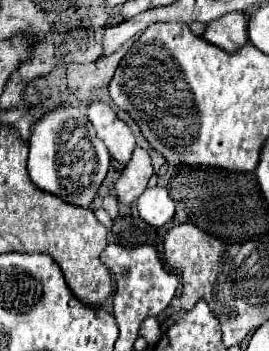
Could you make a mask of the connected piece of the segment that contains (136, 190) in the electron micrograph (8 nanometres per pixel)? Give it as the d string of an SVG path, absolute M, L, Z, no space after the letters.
M135 148L131 162L125 166L121 178L115 182L115 192L119 202L127 206L137 202L137 198L147 188L147 182L151 176L153 176L153 164L147 150Z

